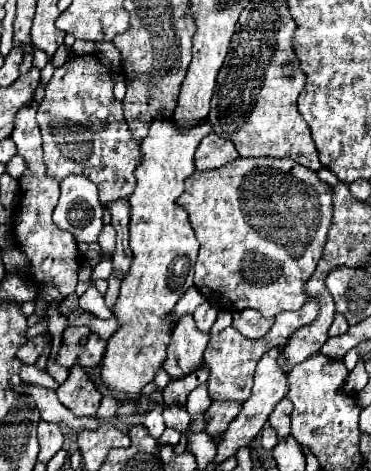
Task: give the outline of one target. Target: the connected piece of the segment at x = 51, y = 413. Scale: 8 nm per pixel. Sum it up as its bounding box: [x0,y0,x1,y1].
[19,386,97,430]

